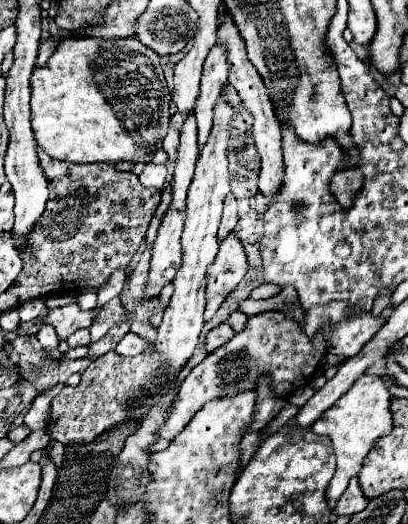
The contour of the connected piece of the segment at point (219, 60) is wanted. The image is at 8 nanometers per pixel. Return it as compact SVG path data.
M214 45L214 49L208 53L208 59L204 63L204 73L202 73L202 81L200 81L200 95L196 99L196 123L198 123L198 149L202 149L202 145L208 139L210 133L210 125L212 125L212 107L214 101L222 89L222 85L228 79L228 65L226 65L226 57L222 53L222 47Z

